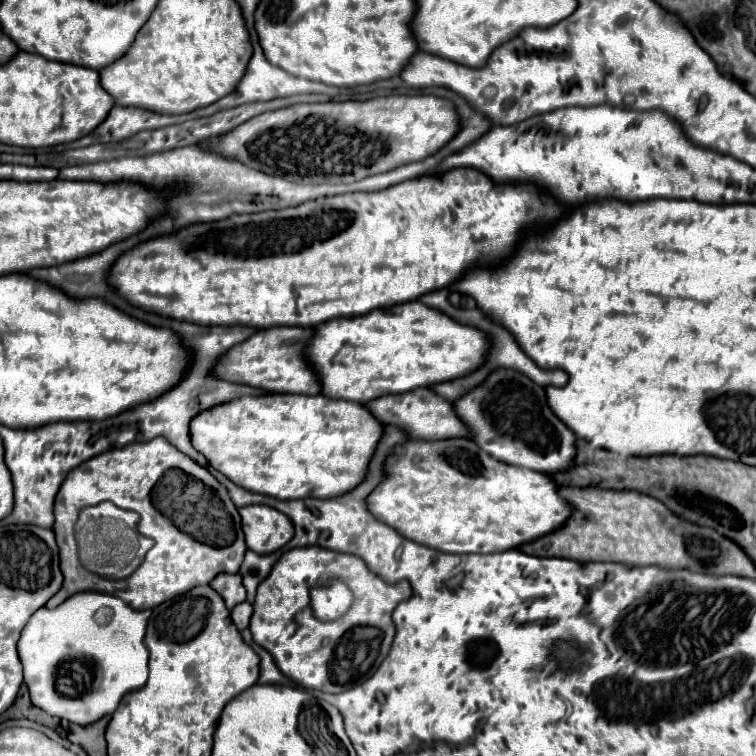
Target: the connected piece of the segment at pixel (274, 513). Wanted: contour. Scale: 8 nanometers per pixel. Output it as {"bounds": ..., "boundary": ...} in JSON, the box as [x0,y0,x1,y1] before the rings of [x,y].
{"bounds":[238,506,294,554],"boundary":[[[244,506],[238,512],[242,516],[242,530],[246,536],[246,546],[258,554],[276,552],[294,536],[294,528],[290,524],[290,518],[270,506]]]}

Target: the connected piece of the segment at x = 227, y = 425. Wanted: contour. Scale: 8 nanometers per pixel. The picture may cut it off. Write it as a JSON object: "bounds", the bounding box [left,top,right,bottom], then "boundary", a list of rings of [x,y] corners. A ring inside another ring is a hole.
{"bounds":[190,393,382,500],"boundary":[[[270,393],[262,394],[262,396],[242,396],[238,400],[230,400],[226,404],[218,404],[214,408],[202,410],[200,414],[196,414],[190,420],[192,446],[200,454],[204,454],[204,458],[208,460],[208,464],[212,468],[222,472],[234,484],[242,484],[242,488],[246,488],[250,492],[268,494],[268,496],[274,496],[278,500],[290,500],[290,498],[334,498],[334,496],[340,496],[340,494],[352,490],[356,484],[362,482],[362,478],[366,474],[366,468],[368,468],[368,462],[370,462],[370,458],[374,454],[374,448],[376,448],[380,436],[382,436],[382,424],[378,424],[378,420],[374,420],[374,416],[370,416],[370,412],[366,412],[366,408],[362,408],[362,404],[346,404],[346,400],[326,400],[326,396],[322,396],[322,394],[304,396],[304,394]]]}

